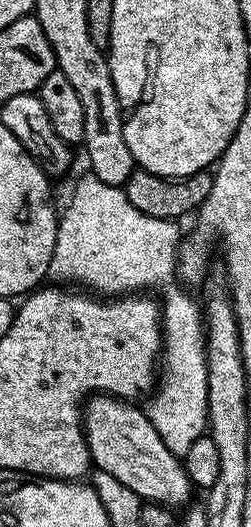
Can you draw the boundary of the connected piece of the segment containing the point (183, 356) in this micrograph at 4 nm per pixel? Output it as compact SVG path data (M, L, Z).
M84 173L76 181L71 200L64 211L62 208L58 220L53 261L47 270L56 284L78 285L90 289L99 297L143 293L148 290L146 287L159 287L163 294L161 378L157 390L150 396L151 404L146 404L145 410L151 424L161 435L161 441L165 441L173 454L182 457L189 453L189 445L205 434L209 424L205 325L196 296L194 299L187 292L190 290L177 281L180 224L173 219L149 217L141 213L141 209L133 209L123 187L105 185L105 181L90 173Z

